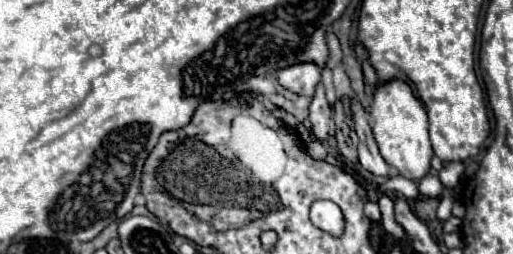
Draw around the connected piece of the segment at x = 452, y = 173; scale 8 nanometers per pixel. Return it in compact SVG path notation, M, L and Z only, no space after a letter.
M444 162L444 168L440 170L438 176L440 176L440 180L442 180L444 186L454 188L458 184L458 180L462 178L464 170L466 170L464 162Z

